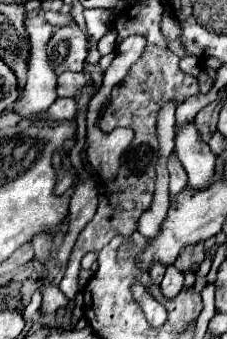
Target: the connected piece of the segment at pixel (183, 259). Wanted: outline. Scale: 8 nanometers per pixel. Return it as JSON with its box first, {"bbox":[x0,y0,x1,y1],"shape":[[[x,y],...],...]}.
{"bbox":[174,247,196,273],"shape":[[[186,247],[186,249],[178,255],[178,259],[174,261],[174,267],[176,267],[180,273],[196,271],[196,261],[194,261],[194,257],[192,257],[192,251],[194,251],[194,247]]]}

